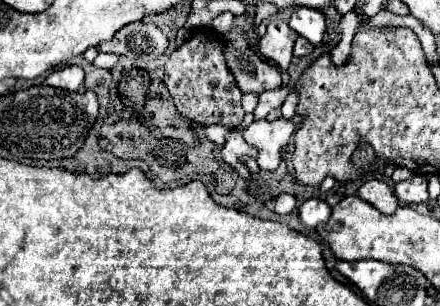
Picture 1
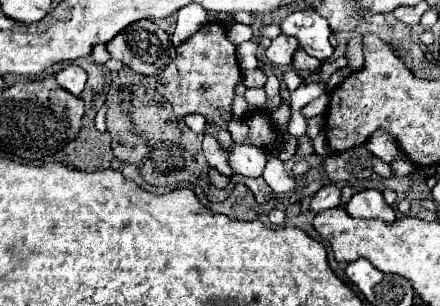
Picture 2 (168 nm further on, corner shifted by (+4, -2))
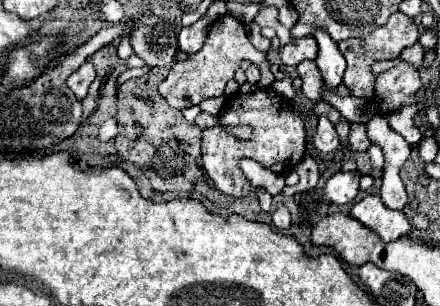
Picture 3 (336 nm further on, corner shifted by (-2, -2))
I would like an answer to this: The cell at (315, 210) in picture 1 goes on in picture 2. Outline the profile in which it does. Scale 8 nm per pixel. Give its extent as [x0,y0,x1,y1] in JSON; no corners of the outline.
[310,184,342,214]

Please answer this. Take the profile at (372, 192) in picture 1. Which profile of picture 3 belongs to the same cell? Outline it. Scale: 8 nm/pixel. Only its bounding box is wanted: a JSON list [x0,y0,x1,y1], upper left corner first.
[350,194,410,242]

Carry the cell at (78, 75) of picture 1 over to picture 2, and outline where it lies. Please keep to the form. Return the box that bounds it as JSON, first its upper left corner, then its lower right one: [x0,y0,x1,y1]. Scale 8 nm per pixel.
[56,64,88,96]

